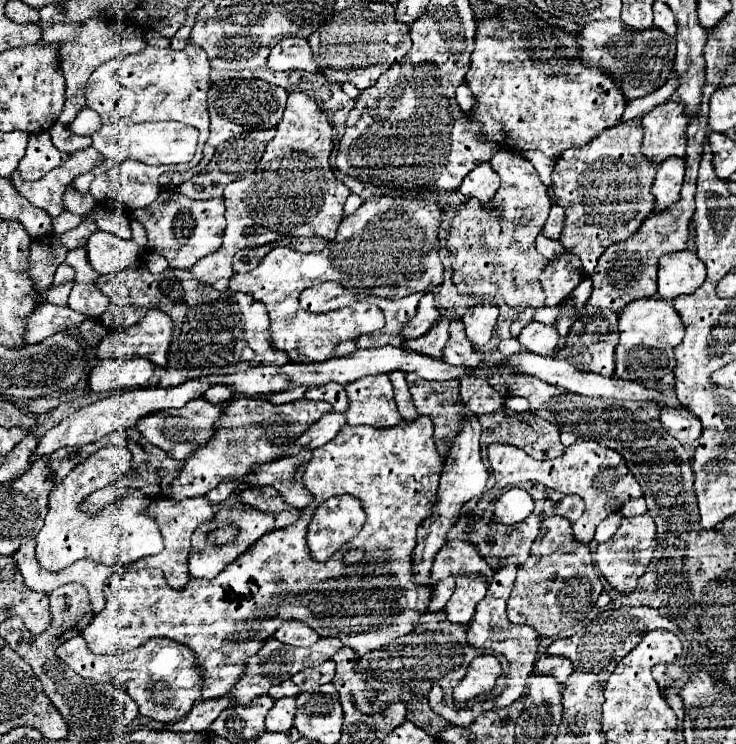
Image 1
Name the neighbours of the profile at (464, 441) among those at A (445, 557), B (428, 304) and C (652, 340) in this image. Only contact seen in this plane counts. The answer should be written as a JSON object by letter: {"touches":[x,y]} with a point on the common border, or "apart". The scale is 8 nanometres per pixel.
{"A":{"touches":[433,561]},"B":"apart","C":"apart"}

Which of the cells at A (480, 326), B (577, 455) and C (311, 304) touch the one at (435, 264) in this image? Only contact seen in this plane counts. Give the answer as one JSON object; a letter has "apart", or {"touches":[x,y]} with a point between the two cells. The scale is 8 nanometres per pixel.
{"A":"apart","B":"apart","C":{"touches":[315,285]}}

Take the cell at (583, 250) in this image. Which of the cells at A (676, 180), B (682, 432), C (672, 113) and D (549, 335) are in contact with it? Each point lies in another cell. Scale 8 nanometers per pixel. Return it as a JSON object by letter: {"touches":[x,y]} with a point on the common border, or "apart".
{"A":{"touches":[652,185]},"B":"apart","C":{"touches":[642,144]},"D":"apart"}

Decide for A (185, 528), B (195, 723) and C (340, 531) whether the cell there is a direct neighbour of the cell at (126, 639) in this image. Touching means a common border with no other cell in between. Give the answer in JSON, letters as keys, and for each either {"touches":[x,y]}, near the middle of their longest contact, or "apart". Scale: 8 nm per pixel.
{"A":{"touches":[165,577]},"B":{"touches":[215,697]},"C":{"touches":[349,541]}}

